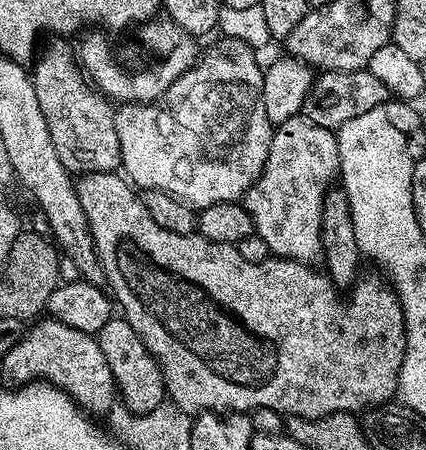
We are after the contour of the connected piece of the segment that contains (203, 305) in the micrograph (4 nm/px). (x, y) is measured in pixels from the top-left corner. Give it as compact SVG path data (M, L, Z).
M117 171L87 172L77 181L76 187L80 206L86 215L86 226L90 229L95 248L98 249L102 275L105 283L107 285L110 283L109 295L116 301L117 307L118 304L122 307L121 315L130 323L132 330L140 334L144 346L148 346L148 350L156 358L164 374L169 399L180 411L191 414L197 412L198 414L207 412L249 414L255 408L271 408L282 413L286 418L302 416L306 420L319 420L321 416L331 416L337 412L358 414L363 410L391 403L398 396L400 366L404 362L406 353L406 323L397 292L381 275L378 275L379 277L363 275L349 293L351 294L349 304L348 301L342 300L343 293L334 287L334 281L329 275L322 270L317 272L309 263L281 258L271 258L264 262L248 262L245 258L240 258L237 247L233 244L212 242L197 234L185 236L176 234L172 230L164 230L164 226L158 225L152 219L152 214L148 214L144 202L136 195L135 189Z

